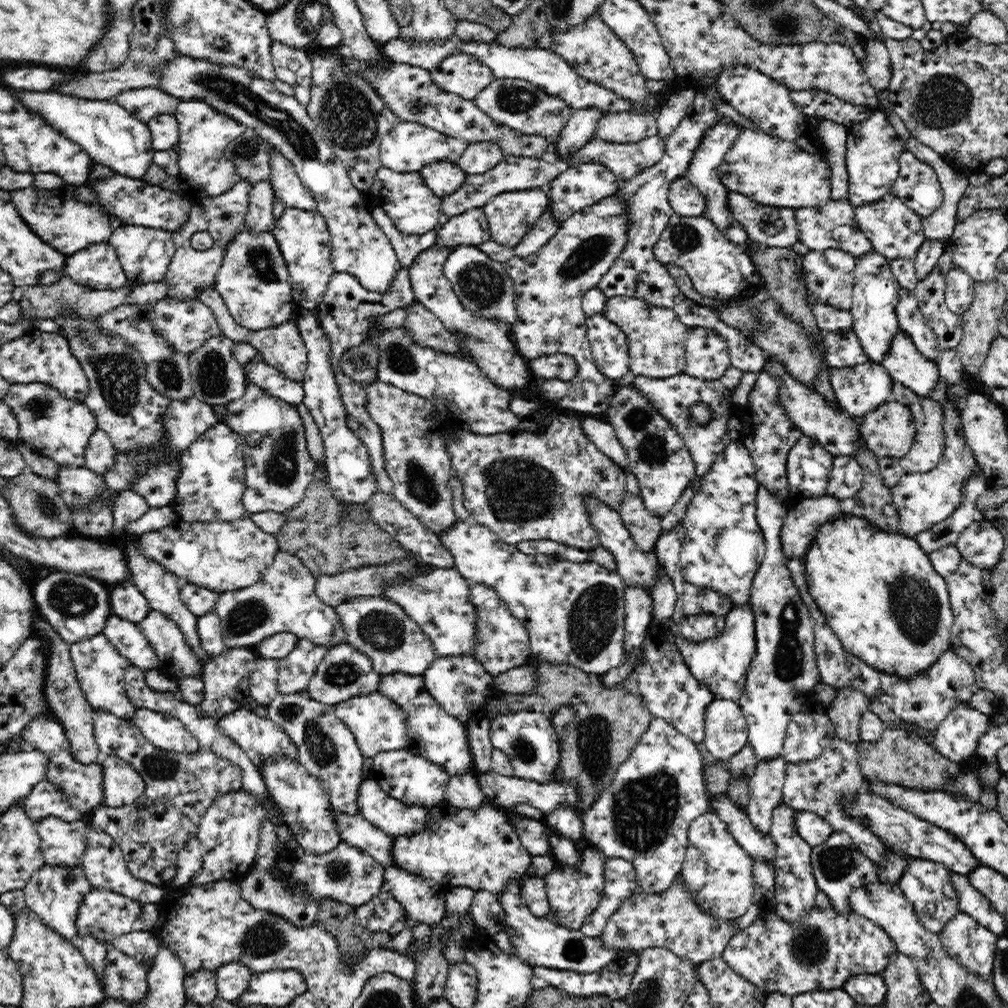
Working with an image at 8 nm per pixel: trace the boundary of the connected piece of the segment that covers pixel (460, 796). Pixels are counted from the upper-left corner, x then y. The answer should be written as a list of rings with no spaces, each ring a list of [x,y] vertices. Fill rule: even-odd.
[[[475,770],[464,774],[466,780],[462,776],[454,776],[445,792],[445,804],[450,807],[459,808],[460,810],[476,810],[484,804],[486,800],[485,793],[480,789],[477,782],[477,773]]]

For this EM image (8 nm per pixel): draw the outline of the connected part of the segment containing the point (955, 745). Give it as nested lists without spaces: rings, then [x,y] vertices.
[[[960,702],[934,732],[932,743],[950,760],[964,764],[974,757],[978,739],[988,730],[989,717]]]

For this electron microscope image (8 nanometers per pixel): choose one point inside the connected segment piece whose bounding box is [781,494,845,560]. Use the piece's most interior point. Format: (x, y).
(804, 518)

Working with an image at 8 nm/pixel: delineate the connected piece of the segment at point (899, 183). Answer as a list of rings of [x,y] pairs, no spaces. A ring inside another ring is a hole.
[[[908,151],[901,155],[899,166],[899,176],[892,185],[891,193],[922,217],[940,208],[943,190],[936,171]]]

